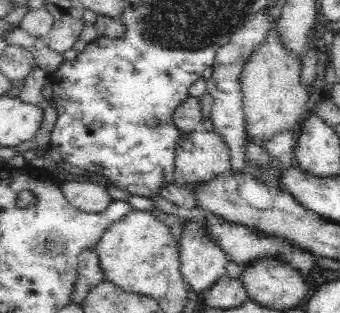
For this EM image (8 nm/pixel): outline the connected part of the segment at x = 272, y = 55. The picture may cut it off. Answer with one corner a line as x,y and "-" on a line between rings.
273,26
267,32
267,38
255,46
255,54
251,54
239,78
246,133
251,138
265,144
275,134
296,131
302,117
312,106
310,93
302,87
302,68
298,58
282,46
277,28

